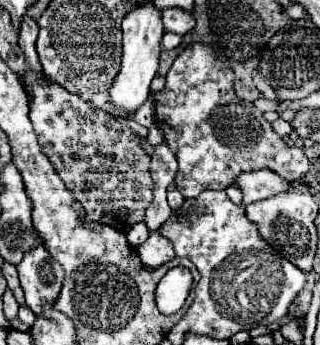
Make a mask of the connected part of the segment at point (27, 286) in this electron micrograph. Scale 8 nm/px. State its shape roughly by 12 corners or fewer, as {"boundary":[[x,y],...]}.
{"boundary":[[42,244],[16,264],[26,304],[42,312],[62,288],[62,268]]}

